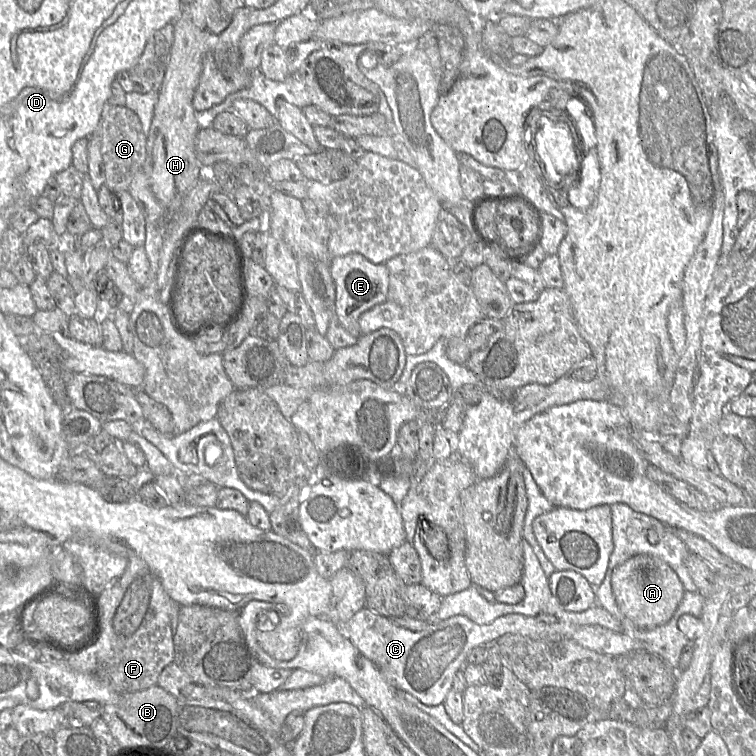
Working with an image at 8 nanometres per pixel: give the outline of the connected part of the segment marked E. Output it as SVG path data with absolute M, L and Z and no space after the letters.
M358 253L331 257L330 273L335 283L335 314L341 326L352 336L362 336L358 319L360 315L387 300L389 273L385 264L374 264Z

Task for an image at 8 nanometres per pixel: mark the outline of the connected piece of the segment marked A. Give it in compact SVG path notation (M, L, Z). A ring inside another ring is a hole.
M648 554L632 556L614 569L612 591L621 613L642 630L669 622L685 593L674 570L662 559Z

